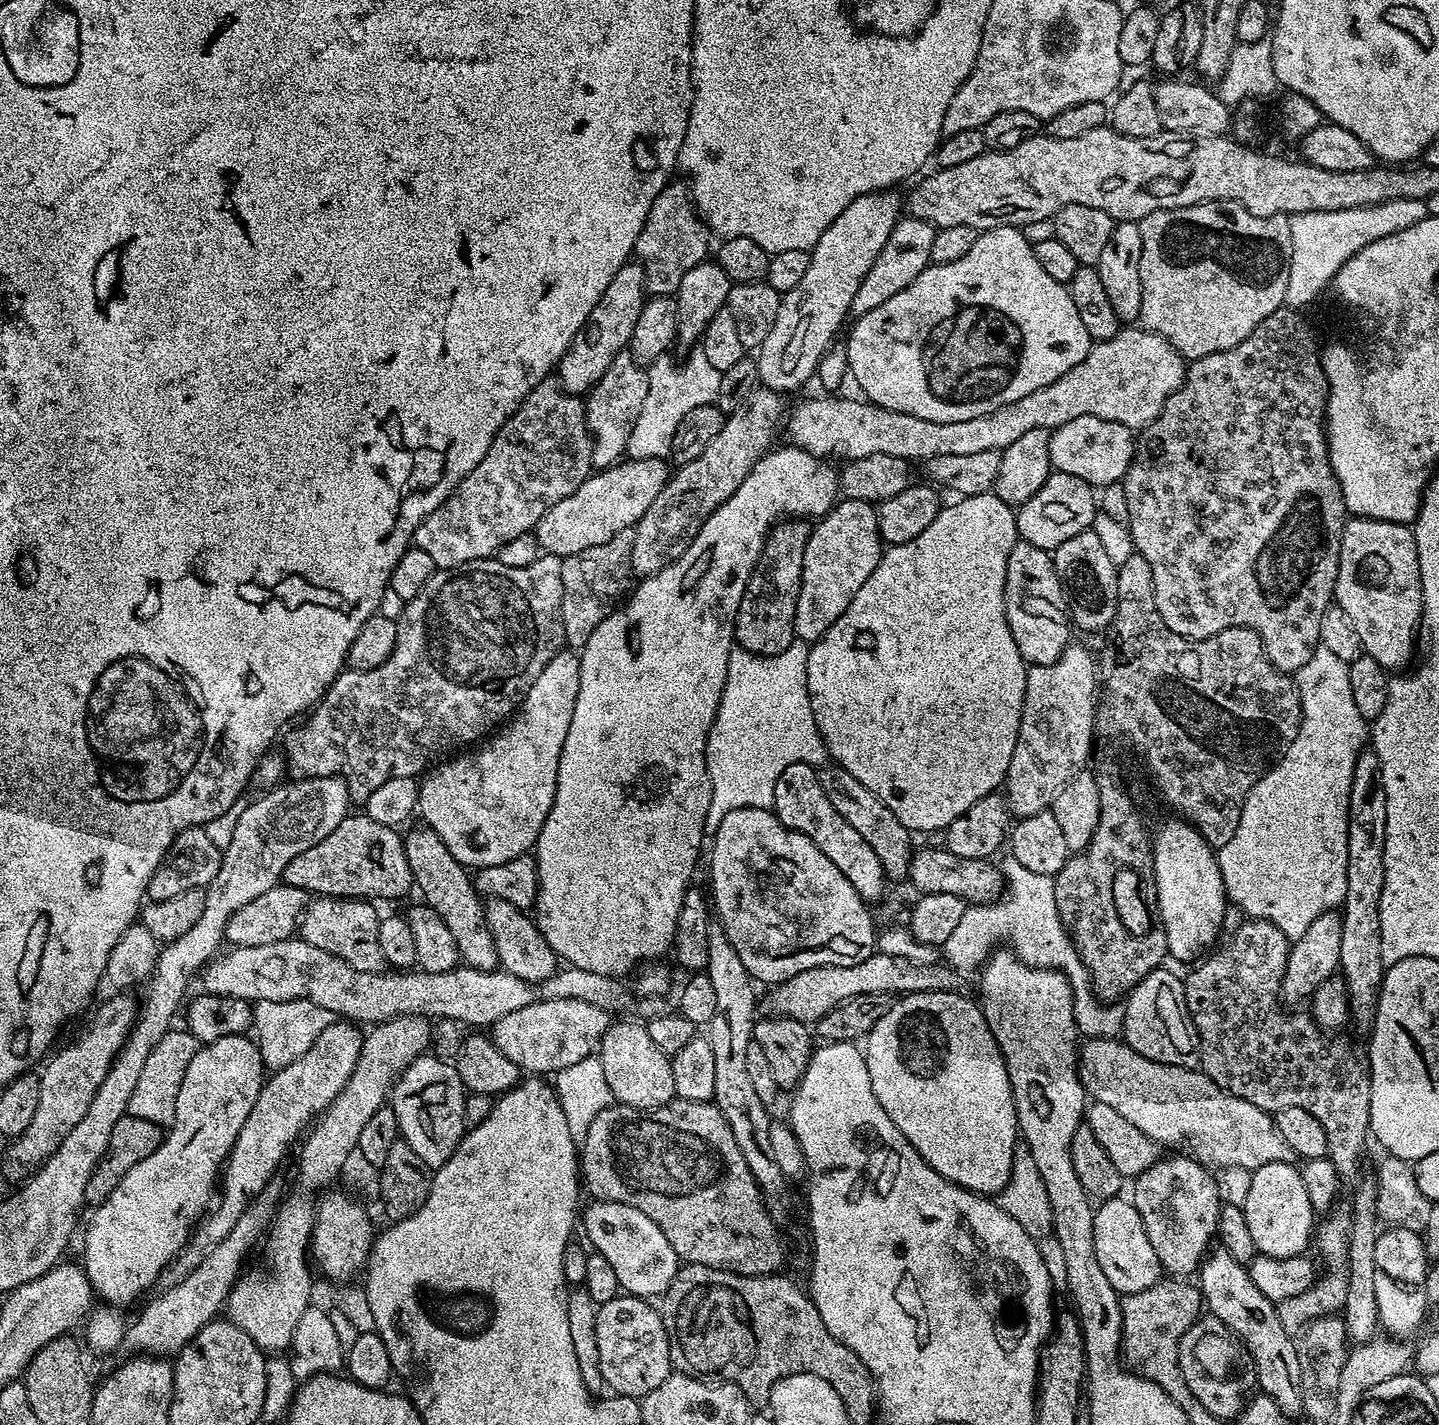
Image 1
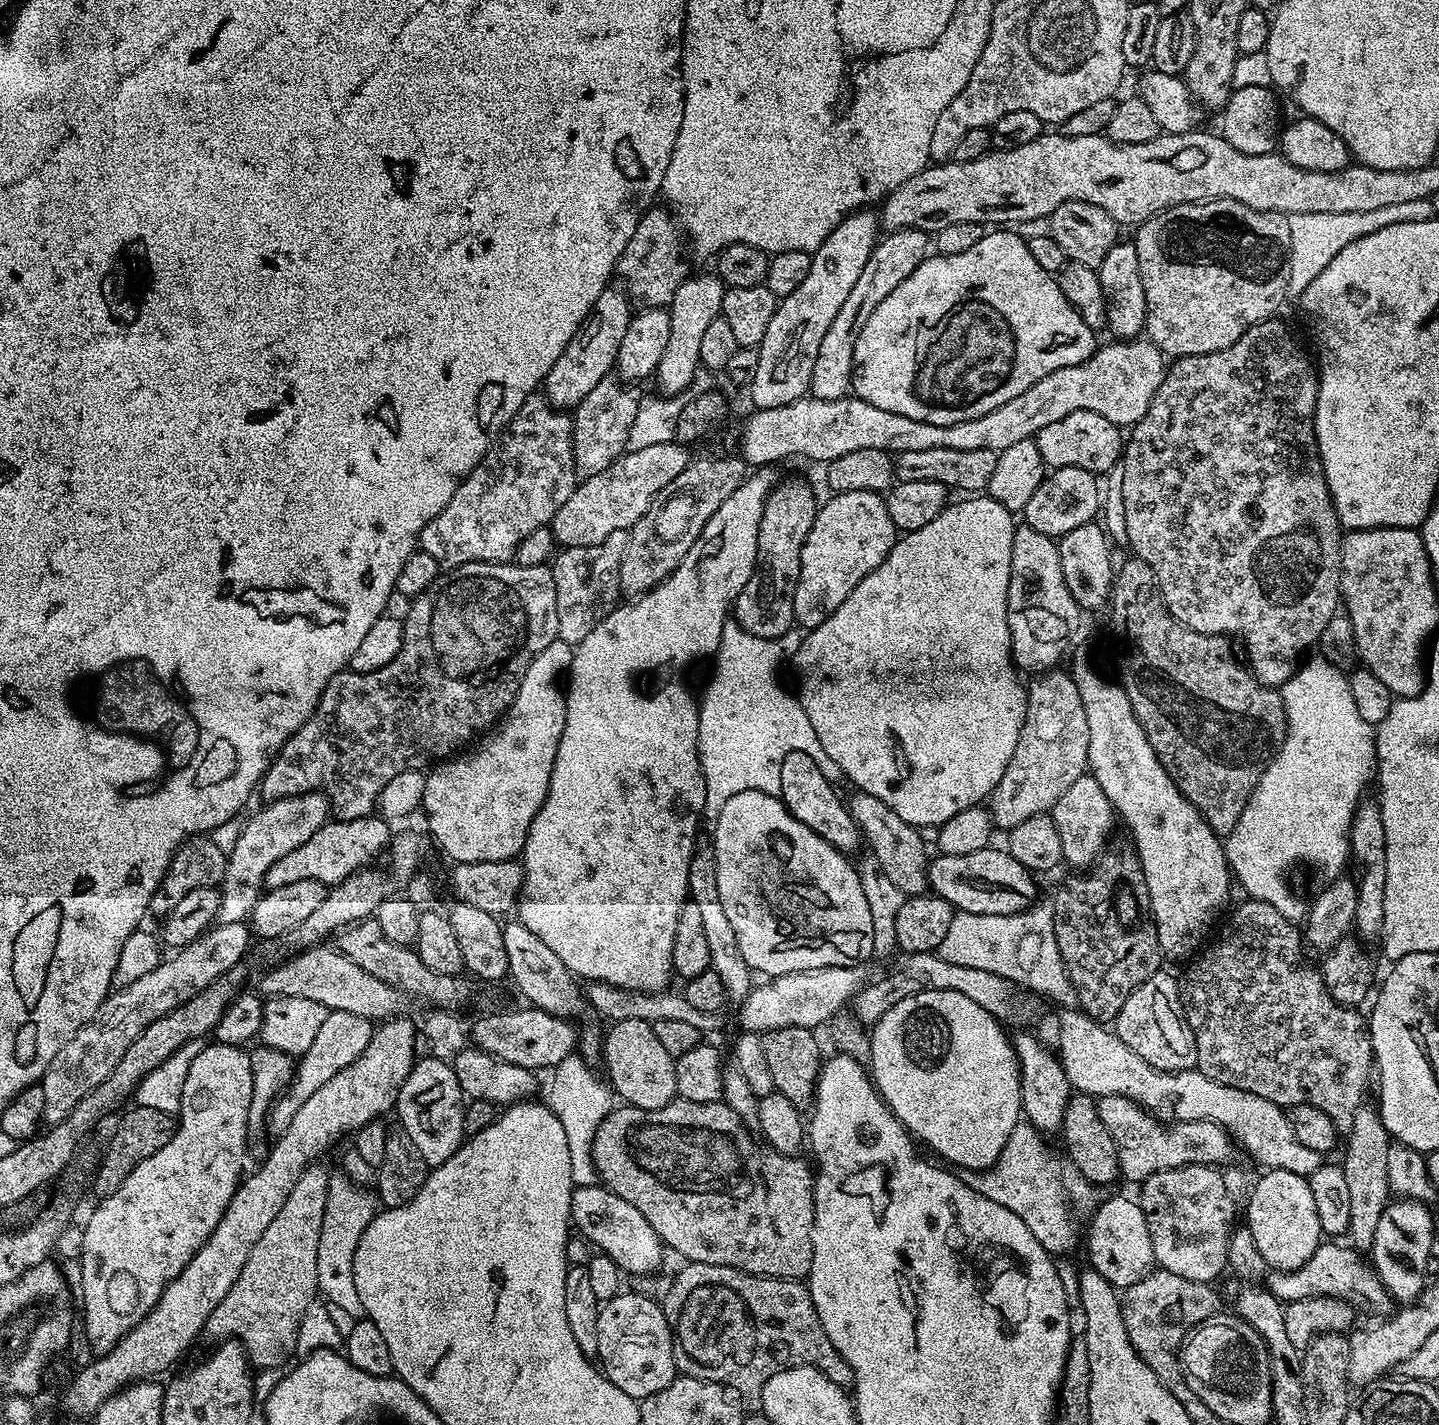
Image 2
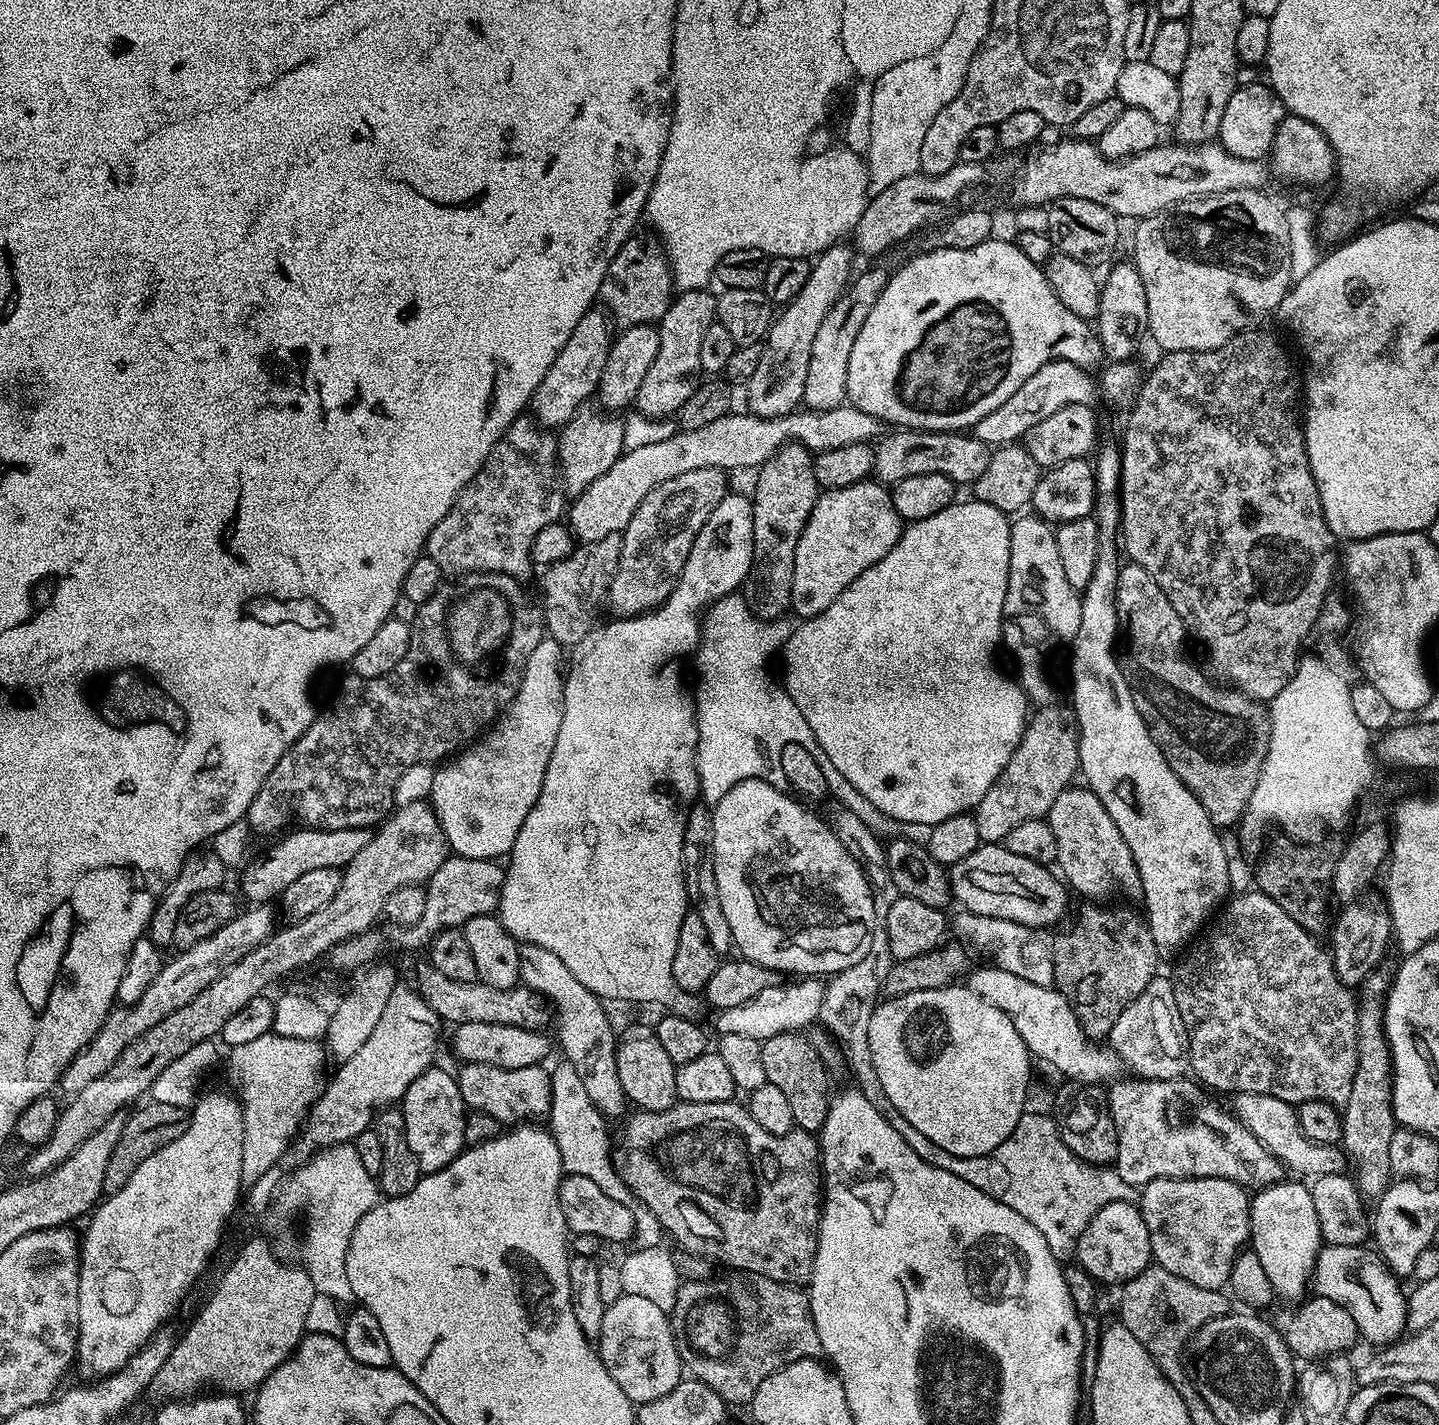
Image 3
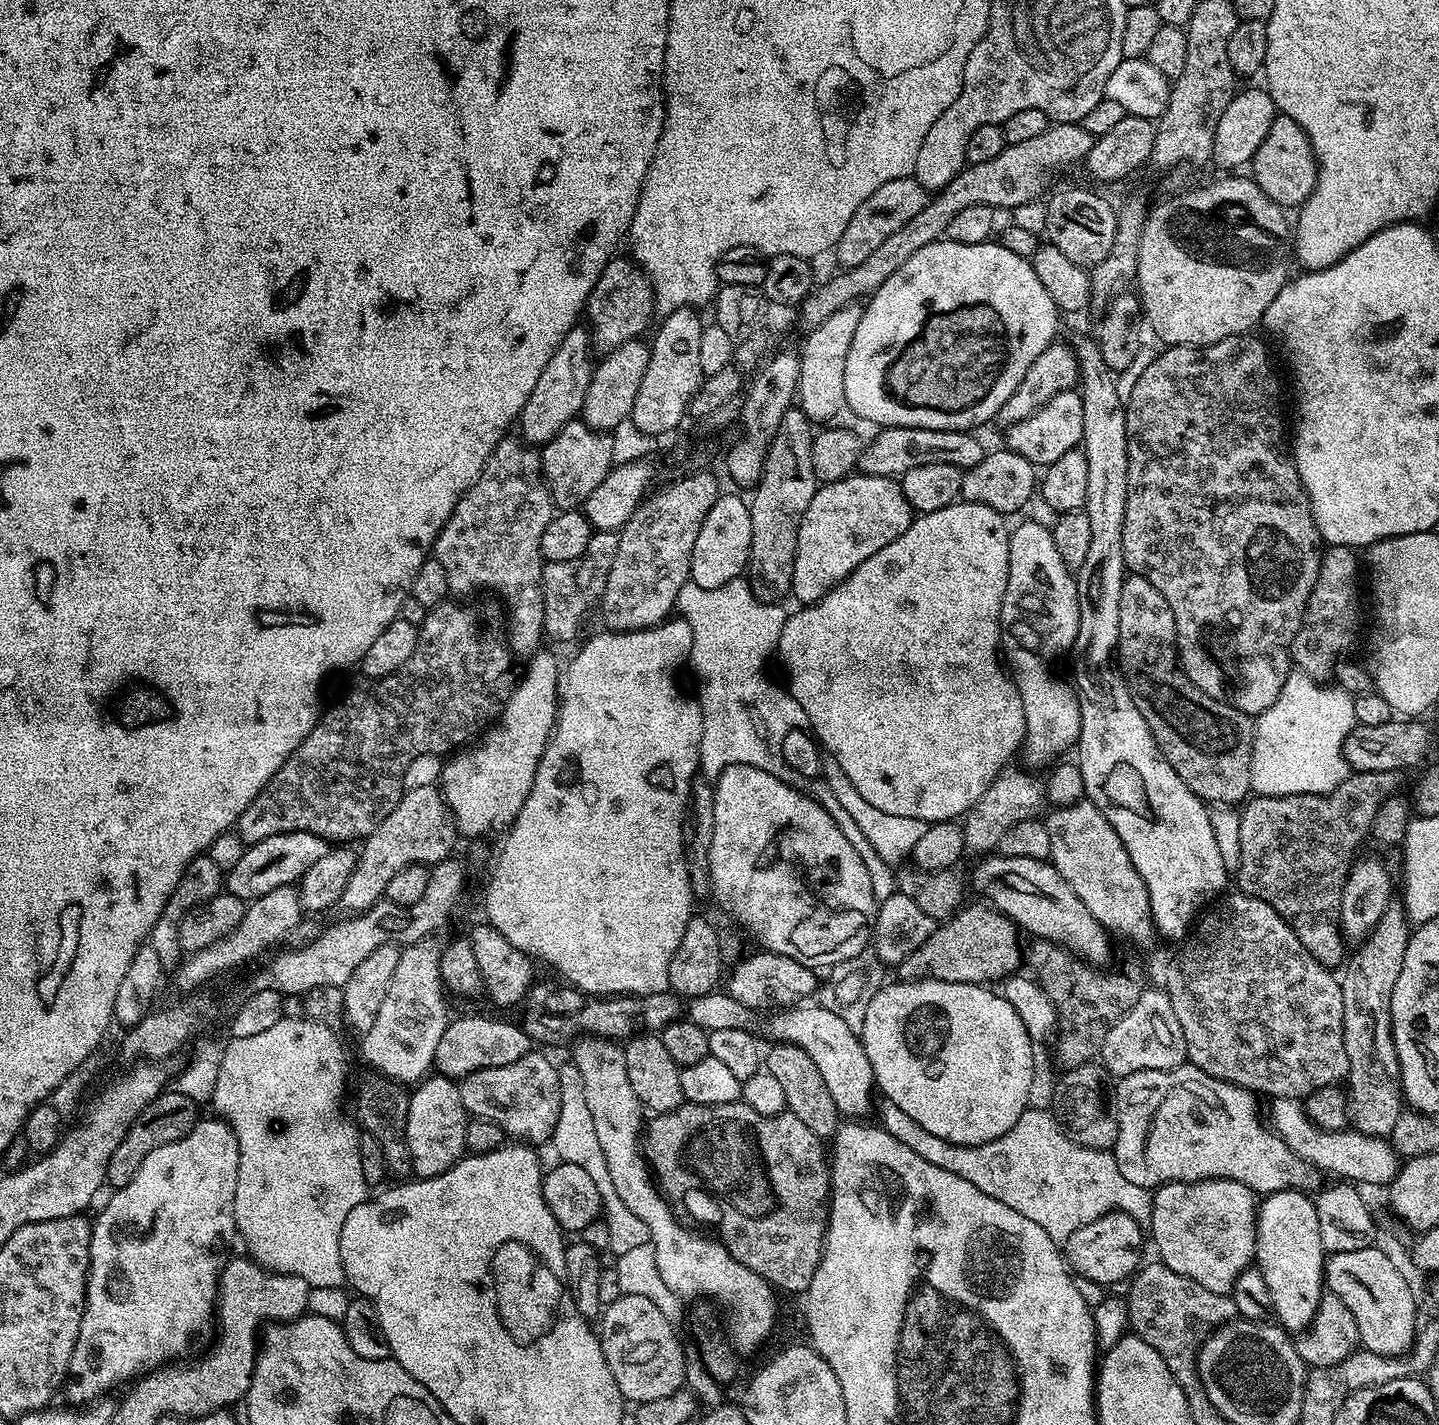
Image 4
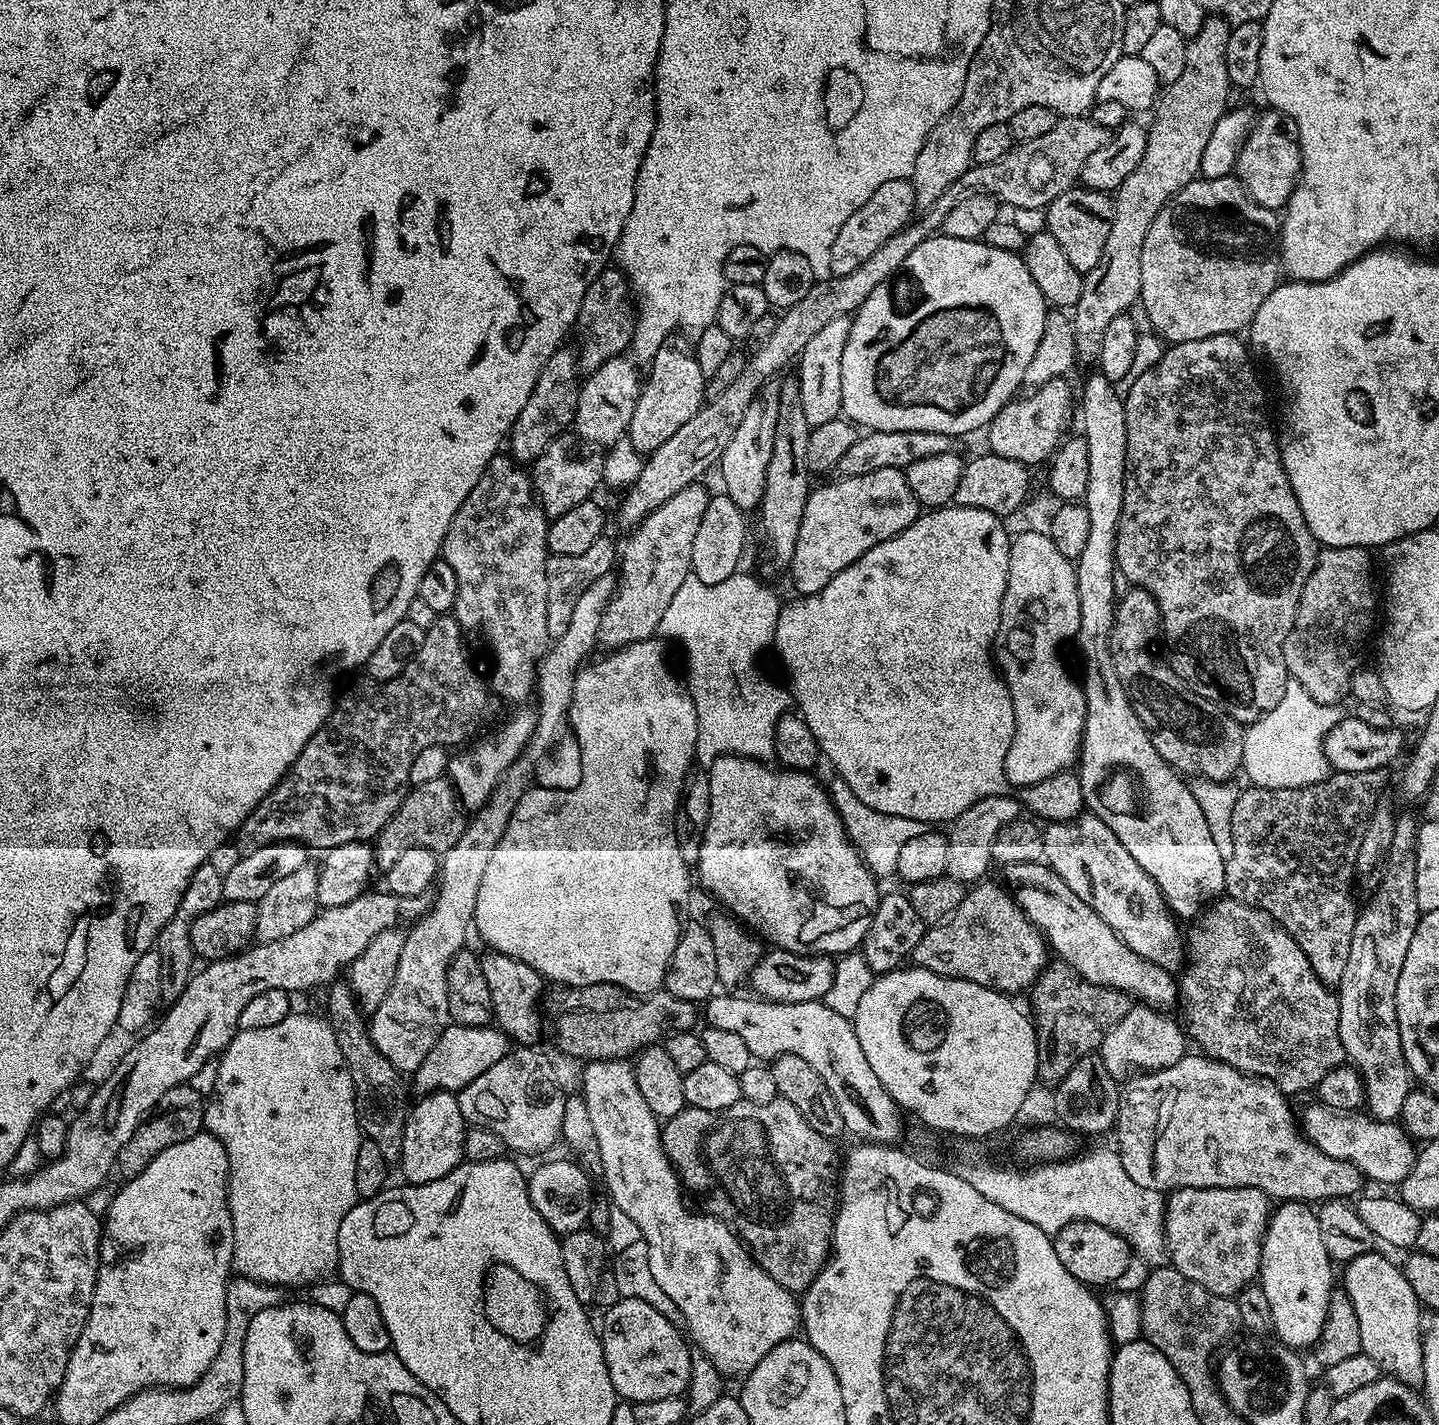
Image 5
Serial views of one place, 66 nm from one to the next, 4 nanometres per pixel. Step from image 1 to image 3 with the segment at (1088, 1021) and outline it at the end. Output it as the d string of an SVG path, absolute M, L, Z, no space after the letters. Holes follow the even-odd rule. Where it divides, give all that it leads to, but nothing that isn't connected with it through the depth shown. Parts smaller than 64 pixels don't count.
M963 910L957 911L955 920L951 921L950 928L954 933L955 939L961 945L967 946L973 953L985 952L988 956L993 956L995 967L1002 970L1010 970L1010 974L1018 974L1018 978L1026 978L1026 982L1034 982L1037 986L1053 987L1054 984L1054 962L1052 961L1052 941L1047 931L1039 928L1031 928L1024 926L1018 922L1010 922L1009 920L999 920L998 918L990 918L989 916L976 916L973 912Z

